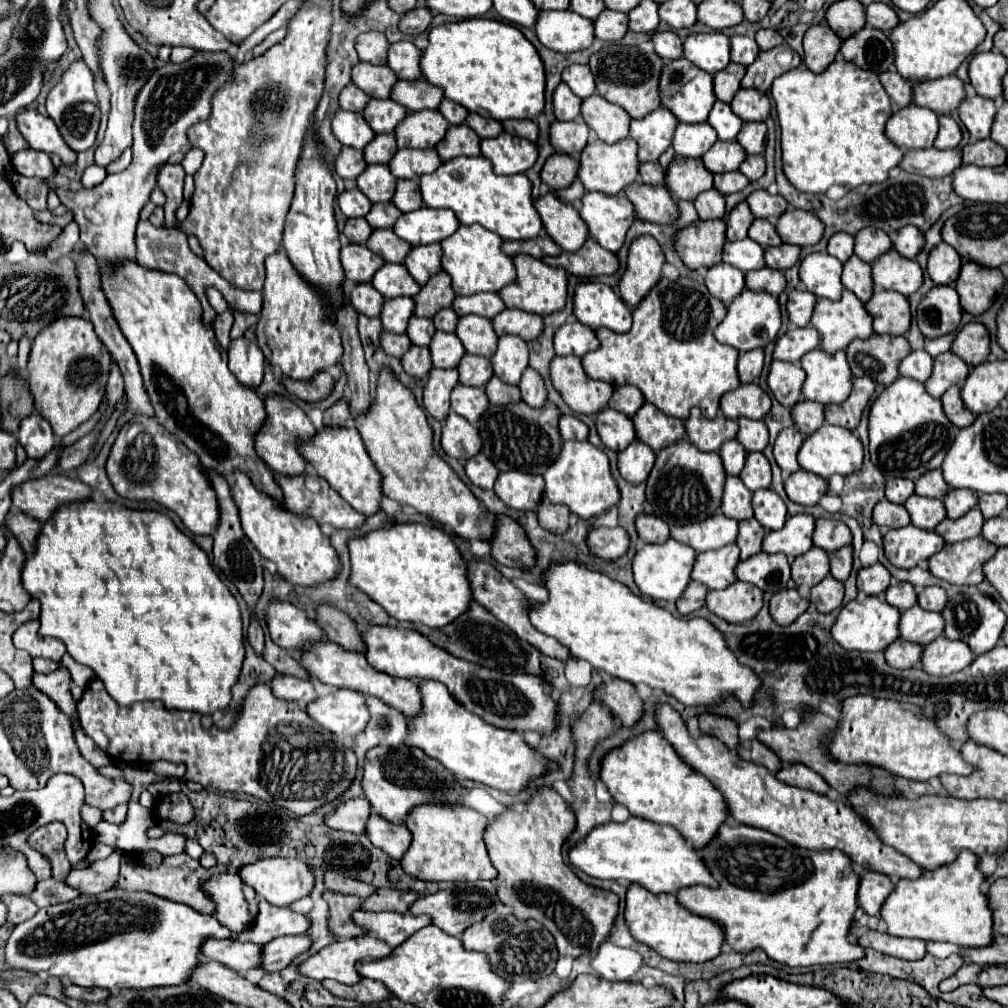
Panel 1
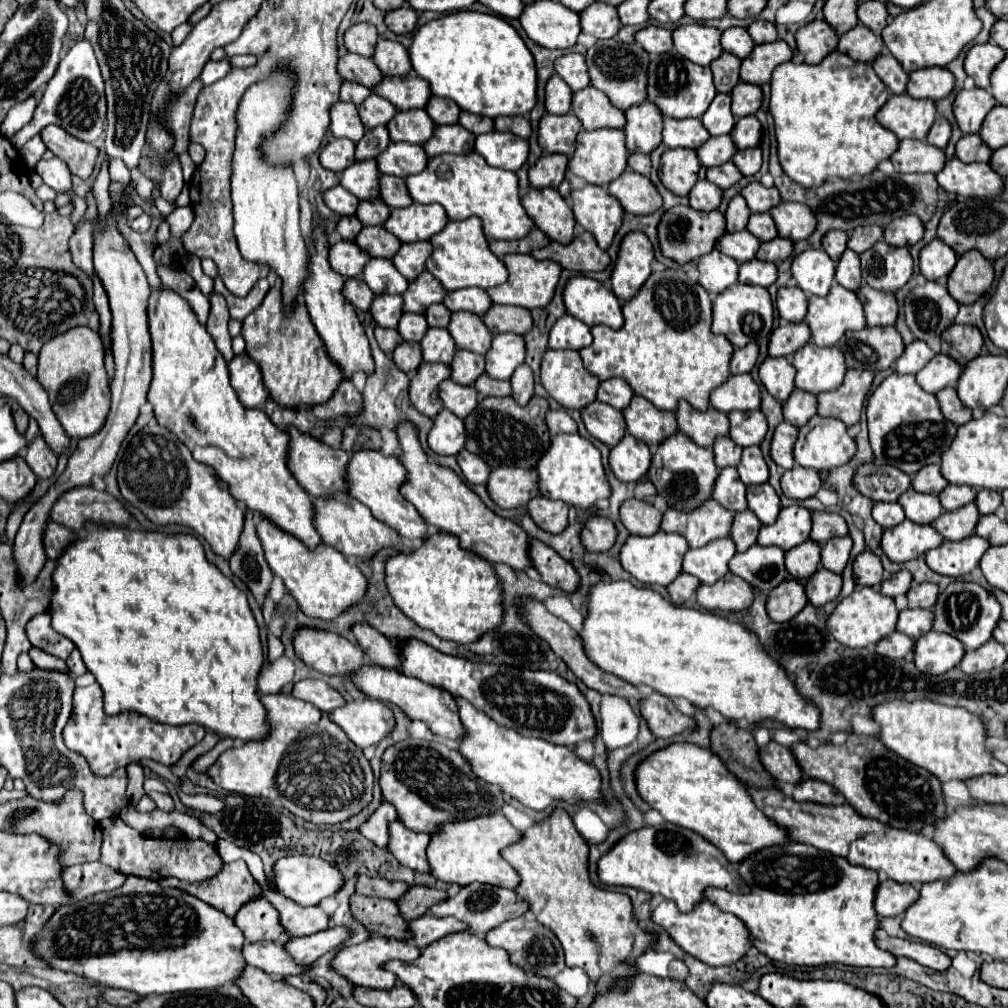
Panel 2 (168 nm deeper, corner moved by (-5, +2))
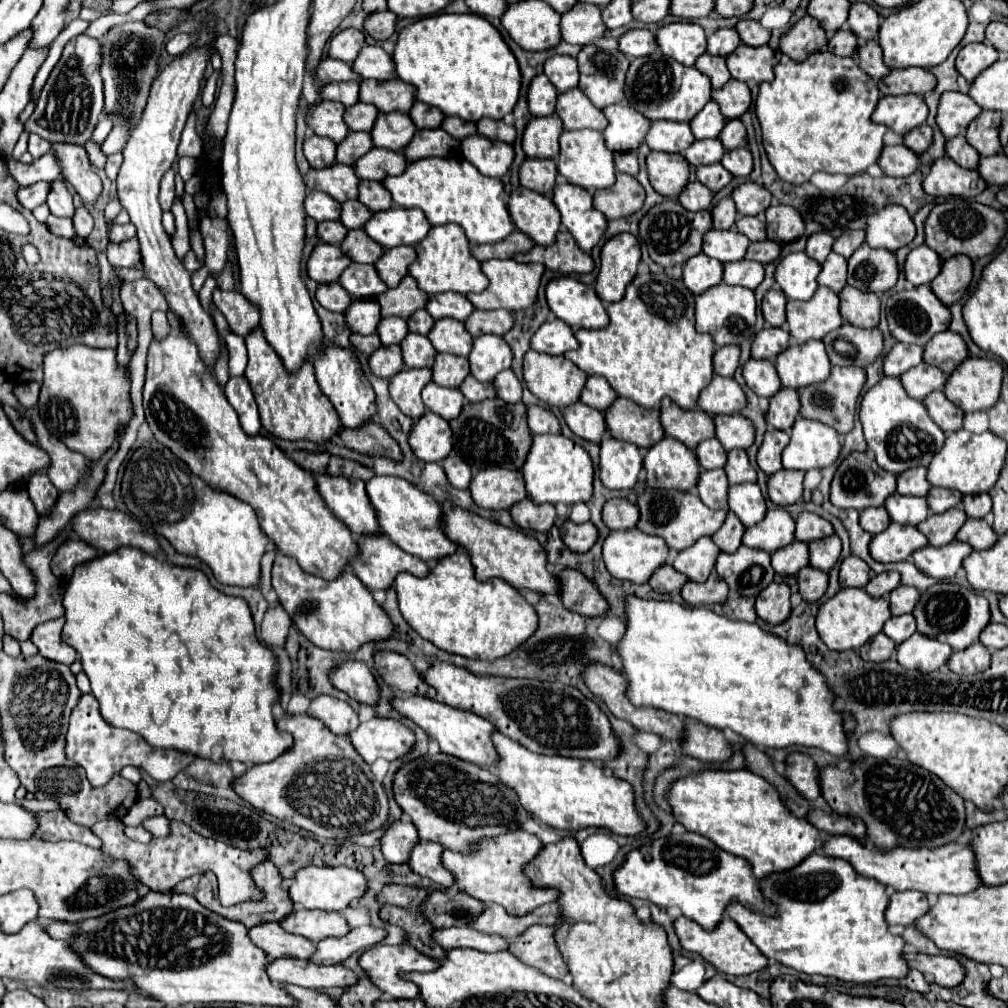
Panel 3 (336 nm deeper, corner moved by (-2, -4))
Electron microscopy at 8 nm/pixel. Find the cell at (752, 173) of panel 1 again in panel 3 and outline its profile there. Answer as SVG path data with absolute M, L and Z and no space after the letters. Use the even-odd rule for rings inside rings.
M737 148L737 150L729 150L725 152L721 164L733 174L733 176L749 176L753 170L753 156L749 150L745 148Z

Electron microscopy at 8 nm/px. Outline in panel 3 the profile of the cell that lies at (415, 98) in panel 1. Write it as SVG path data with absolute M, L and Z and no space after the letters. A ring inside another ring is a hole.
M361 80L361 90L359 90L359 100L377 106L381 114L387 112L409 112L409 108L415 104L413 100L413 88L405 84L403 80Z

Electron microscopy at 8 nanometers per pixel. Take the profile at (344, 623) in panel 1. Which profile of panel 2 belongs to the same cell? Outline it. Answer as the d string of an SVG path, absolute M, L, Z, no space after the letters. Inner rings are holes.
M356 624L352 632L356 636L356 642L364 650L366 660L382 668L400 668L400 648L384 634L380 634L368 624Z

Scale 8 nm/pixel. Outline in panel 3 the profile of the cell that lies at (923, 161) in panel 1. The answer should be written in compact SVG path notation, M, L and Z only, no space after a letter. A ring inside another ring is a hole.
M897 144L897 146L885 146L877 164L881 166L881 170L887 176L905 178L919 168L921 160L919 160L919 154L909 152L909 148L905 148L905 144Z

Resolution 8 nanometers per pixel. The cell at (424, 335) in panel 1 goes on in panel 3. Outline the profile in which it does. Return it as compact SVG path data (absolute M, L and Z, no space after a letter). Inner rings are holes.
M383 318L379 322L377 334L381 338L381 342L385 346L389 344L401 344L401 340L409 334L409 326L405 324L405 320L397 320L397 318Z

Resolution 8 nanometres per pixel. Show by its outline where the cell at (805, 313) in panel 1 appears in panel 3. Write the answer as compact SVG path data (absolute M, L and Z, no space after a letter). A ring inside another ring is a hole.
M769 290L763 298L763 316L771 326L783 326L785 324L785 304L787 296L781 290Z

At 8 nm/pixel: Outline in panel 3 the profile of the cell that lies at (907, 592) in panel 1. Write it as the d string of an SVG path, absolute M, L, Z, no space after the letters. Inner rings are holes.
M883 572L883 574L873 576L869 580L869 584L865 586L865 590L869 592L869 596L881 598L881 596L887 596L899 584L901 584L901 574L899 572Z

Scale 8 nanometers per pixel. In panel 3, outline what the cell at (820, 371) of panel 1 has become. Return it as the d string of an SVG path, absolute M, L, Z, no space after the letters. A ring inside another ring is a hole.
M819 340L807 344L791 344L777 356L775 368L785 388L805 388L809 384L821 384L829 378L831 362L825 346Z

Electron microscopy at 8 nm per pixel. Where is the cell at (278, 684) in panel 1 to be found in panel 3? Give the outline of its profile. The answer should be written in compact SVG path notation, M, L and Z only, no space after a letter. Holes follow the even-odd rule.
M327 694L315 696L309 702L307 712L311 716L319 718L323 724L327 724L327 728L333 734L339 734L339 736L347 736L347 732L351 732L351 730L355 730L359 726L357 712L347 702L337 700L333 696L327 696Z

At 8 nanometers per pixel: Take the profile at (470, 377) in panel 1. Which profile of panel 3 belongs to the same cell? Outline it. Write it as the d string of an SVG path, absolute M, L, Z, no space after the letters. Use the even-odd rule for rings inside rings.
M437 354L433 364L433 382L439 386L459 388L461 382L469 376L469 360L453 354Z

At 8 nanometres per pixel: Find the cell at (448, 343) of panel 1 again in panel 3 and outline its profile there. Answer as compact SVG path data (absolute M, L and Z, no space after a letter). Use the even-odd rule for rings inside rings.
M409 334L403 342L403 360L409 368L431 368L433 360L437 356L437 350L433 348L431 340L421 334Z

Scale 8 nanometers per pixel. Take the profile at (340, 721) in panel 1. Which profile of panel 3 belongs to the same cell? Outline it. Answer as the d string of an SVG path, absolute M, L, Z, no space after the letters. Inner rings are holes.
M381 716L361 722L359 728L347 736L367 764L373 764L377 758L395 760L403 756L415 742L415 736L407 726L403 726L399 720Z

